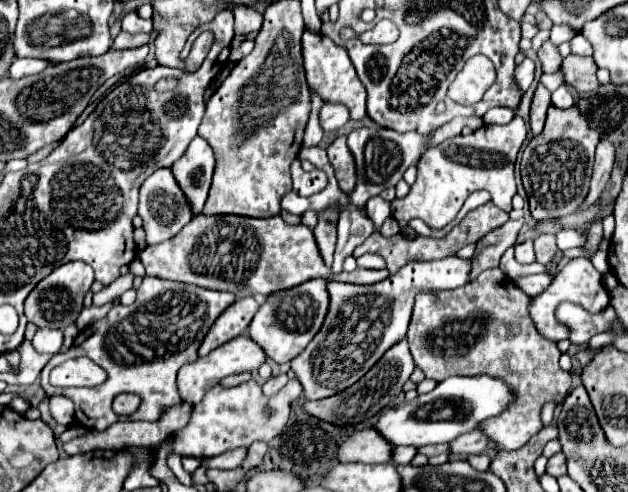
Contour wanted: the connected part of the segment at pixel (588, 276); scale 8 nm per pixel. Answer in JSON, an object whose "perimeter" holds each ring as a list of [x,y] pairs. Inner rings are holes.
{"perimeter":[[[571,259],[555,277],[553,283],[531,301],[531,319],[535,321],[539,333],[551,341],[561,341],[567,339],[567,327],[563,327],[563,323],[559,323],[559,319],[555,319],[555,307],[559,307],[559,303],[569,301],[569,303],[579,303],[585,311],[591,311],[593,315],[603,311],[603,307],[609,305],[609,291],[603,283],[601,273],[593,267],[593,263],[589,259]]]}

